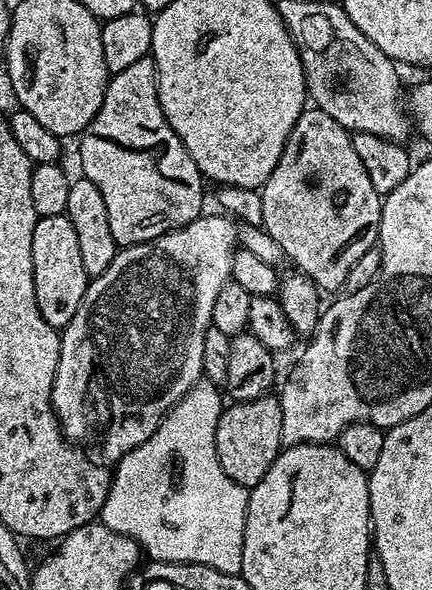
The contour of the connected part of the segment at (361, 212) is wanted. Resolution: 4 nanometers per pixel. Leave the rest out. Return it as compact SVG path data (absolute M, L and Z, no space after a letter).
M305 107L297 115L296 125L288 130L286 142L281 147L278 166L272 168L270 178L259 193L262 198L262 228L278 242L285 257L293 260L300 267L297 269L325 293L339 293L354 262L358 262L366 250L377 247L382 198L378 190L374 190L366 175L366 166L362 166L358 153L354 151L351 135L318 107Z

